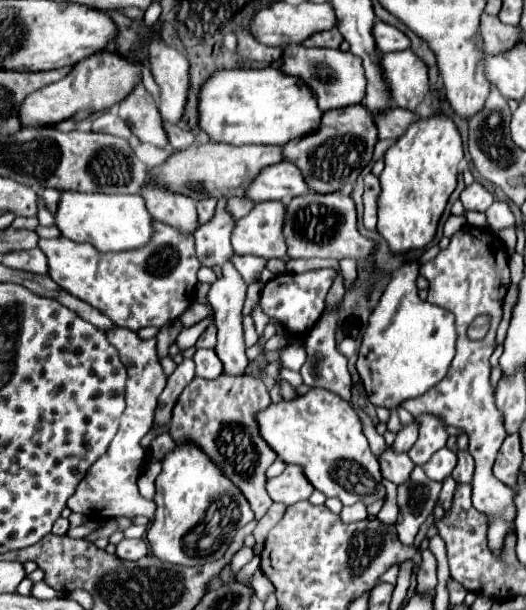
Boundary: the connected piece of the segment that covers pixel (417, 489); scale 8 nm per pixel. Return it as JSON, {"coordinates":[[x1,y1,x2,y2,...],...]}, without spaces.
{"coordinates":[[420,465,412,469,408,481,398,485,396,497,398,497,400,513,398,513,396,531,404,545,414,543,420,525,428,519,428,515,432,515,434,505,438,503,440,497,440,489,442,483,428,479]]}

